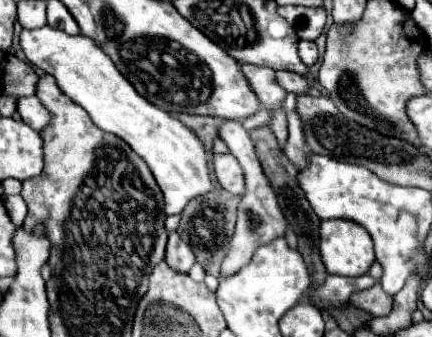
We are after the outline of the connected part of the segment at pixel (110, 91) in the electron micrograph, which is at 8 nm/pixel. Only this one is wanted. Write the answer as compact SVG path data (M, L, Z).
M43 26L21 32L21 50L33 66L51 74L57 80L57 86L89 112L95 126L123 138L131 150L147 162L165 196L167 214L181 214L191 200L205 198L215 192L201 138L169 112L159 110L139 96L133 84L115 68L111 58L93 40L81 34L69 36L57 28Z

